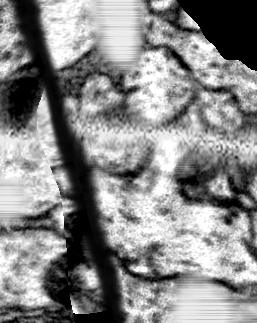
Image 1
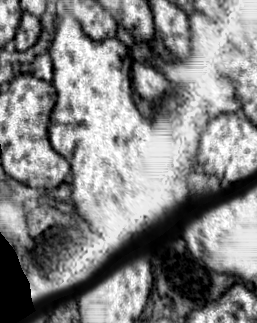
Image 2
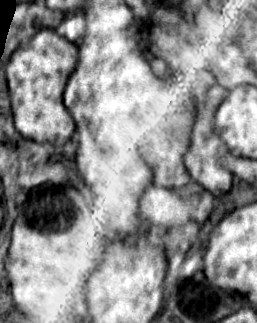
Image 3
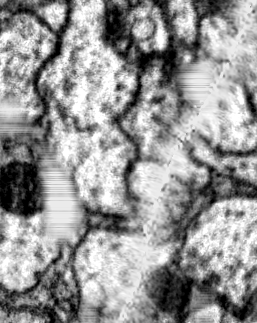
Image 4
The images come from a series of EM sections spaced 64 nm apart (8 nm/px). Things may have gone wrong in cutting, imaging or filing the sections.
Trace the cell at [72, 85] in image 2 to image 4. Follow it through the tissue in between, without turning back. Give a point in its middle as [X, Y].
[88, 86]

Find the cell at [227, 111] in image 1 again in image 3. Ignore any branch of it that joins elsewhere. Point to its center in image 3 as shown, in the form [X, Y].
[230, 67]

